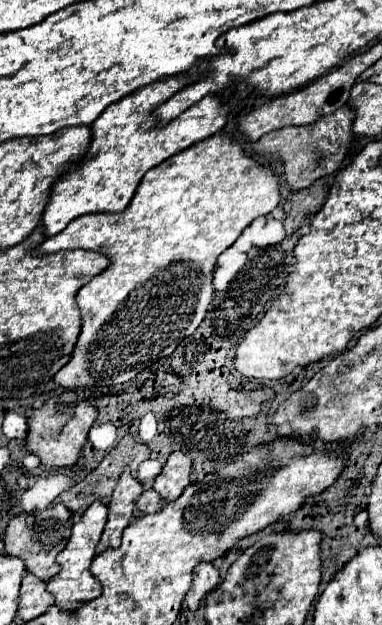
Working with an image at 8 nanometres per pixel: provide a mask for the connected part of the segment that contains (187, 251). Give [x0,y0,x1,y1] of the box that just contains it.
[35,132,281,388]

